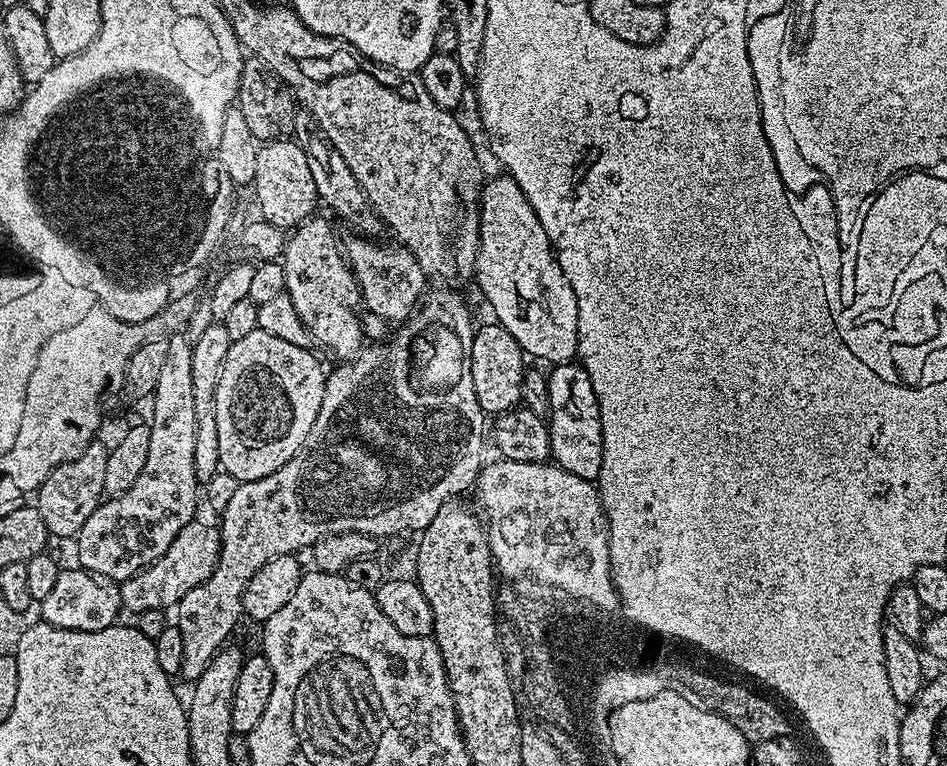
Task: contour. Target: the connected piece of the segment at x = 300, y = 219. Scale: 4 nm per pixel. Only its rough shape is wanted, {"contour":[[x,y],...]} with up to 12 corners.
{"contour":[[295,139],[261,143],[259,215],[295,230],[318,197]]}

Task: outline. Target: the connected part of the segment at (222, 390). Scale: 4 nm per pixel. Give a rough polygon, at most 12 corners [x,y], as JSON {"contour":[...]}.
{"contour":[[255,328],[216,391],[220,467],[274,474],[306,442],[326,368]]}

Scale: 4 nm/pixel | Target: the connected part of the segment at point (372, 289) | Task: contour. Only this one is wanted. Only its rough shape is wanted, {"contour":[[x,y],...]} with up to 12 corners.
{"contour":[[352,234],[342,251],[363,307],[396,326],[426,295],[409,248]]}

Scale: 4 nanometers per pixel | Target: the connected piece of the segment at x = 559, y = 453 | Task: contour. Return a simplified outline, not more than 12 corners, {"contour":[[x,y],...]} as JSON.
{"contour":[[579,363],[547,373],[551,459],[599,481],[598,398]]}

